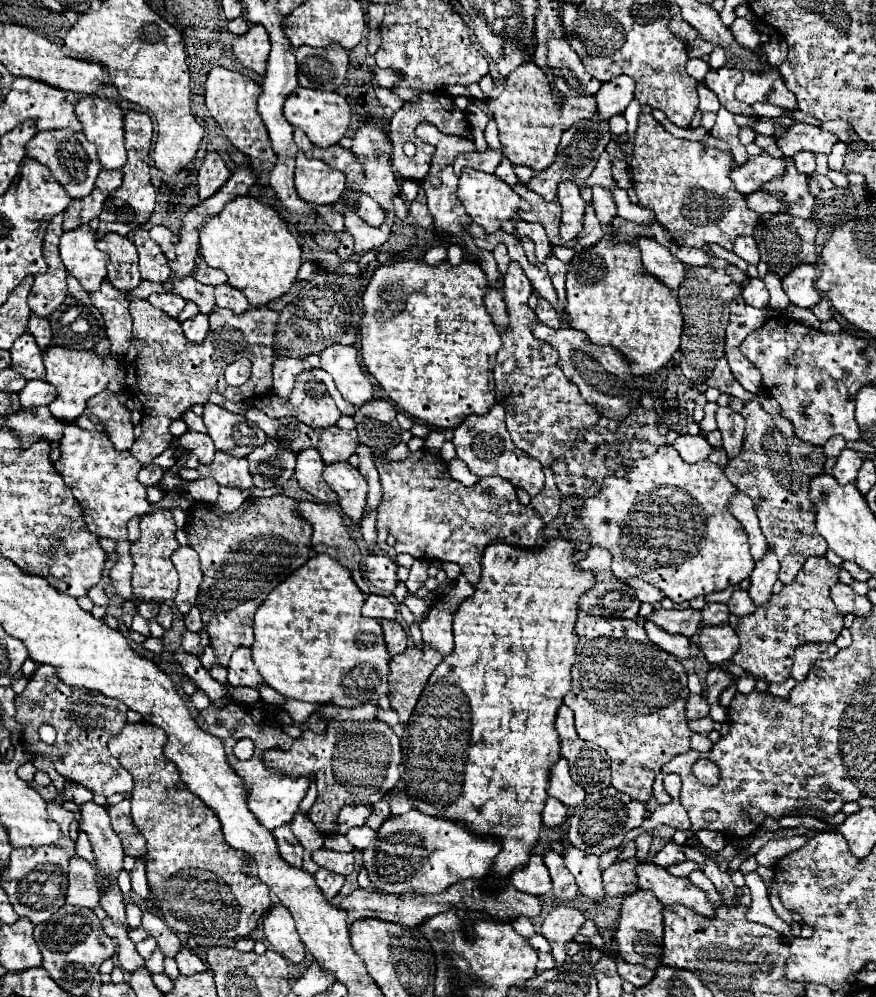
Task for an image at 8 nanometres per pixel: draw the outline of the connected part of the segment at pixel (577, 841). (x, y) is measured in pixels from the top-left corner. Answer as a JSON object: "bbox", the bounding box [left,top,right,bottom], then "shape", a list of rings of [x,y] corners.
{"bbox":[567,786,645,856],"shape":[[[613,786],[605,788],[603,792],[587,794],[587,800],[579,804],[579,808],[573,810],[573,816],[569,818],[569,834],[567,840],[571,846],[601,856],[607,850],[619,848],[625,840],[625,834],[633,828],[639,828],[643,824],[645,806],[637,800],[631,800],[631,796],[617,792]]]}

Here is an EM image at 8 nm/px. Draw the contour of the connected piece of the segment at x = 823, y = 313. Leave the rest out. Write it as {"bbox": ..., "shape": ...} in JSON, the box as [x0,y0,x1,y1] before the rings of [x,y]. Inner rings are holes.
{"bbox":[811,300,833,320],"shape":[[[821,300],[819,304],[811,306],[811,312],[813,312],[819,320],[831,320],[831,318],[833,318],[833,316],[831,316],[831,306],[829,306],[827,300]]]}

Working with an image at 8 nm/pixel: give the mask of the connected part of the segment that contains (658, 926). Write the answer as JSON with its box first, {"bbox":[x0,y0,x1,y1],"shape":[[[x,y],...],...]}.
{"bbox":[615,890,665,970],"shape":[[[637,890],[635,894],[623,898],[615,940],[625,962],[641,964],[649,970],[659,966],[659,956],[663,954],[663,908],[665,906],[647,890]]]}

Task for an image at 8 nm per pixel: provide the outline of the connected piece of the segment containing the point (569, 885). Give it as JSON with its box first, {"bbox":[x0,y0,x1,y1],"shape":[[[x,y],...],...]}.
{"bbox":[543,850,577,902],"shape":[[[549,850],[549,852],[545,852],[543,860],[545,860],[545,866],[549,868],[549,874],[553,880],[553,894],[561,902],[571,902],[577,896],[577,884],[575,884],[575,878],[571,876],[571,872],[567,870],[563,856]]]}

